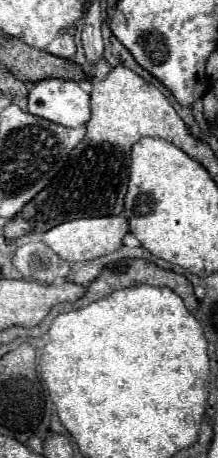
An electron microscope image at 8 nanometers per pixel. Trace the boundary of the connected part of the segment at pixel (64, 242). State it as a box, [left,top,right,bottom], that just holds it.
[43,216,129,264]

